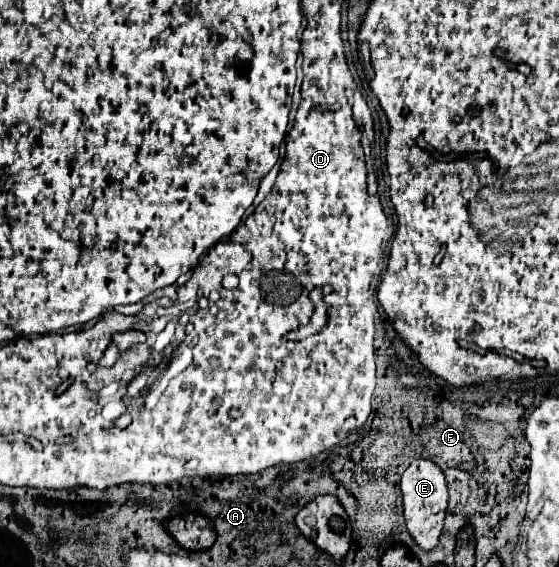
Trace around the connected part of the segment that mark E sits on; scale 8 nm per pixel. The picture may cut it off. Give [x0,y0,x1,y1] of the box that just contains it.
[401,459,447,551]

